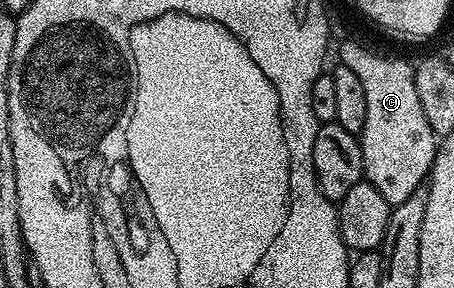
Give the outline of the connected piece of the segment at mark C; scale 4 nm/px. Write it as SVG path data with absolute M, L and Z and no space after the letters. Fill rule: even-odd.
M355 39L340 43L338 51L339 64L350 67L366 90L366 127L362 127L358 135L364 164L363 180L380 192L388 206L406 203L406 199L427 182L438 148L437 135L430 131L430 123L426 123L422 102L414 88L414 68L400 57L383 57L359 45Z

